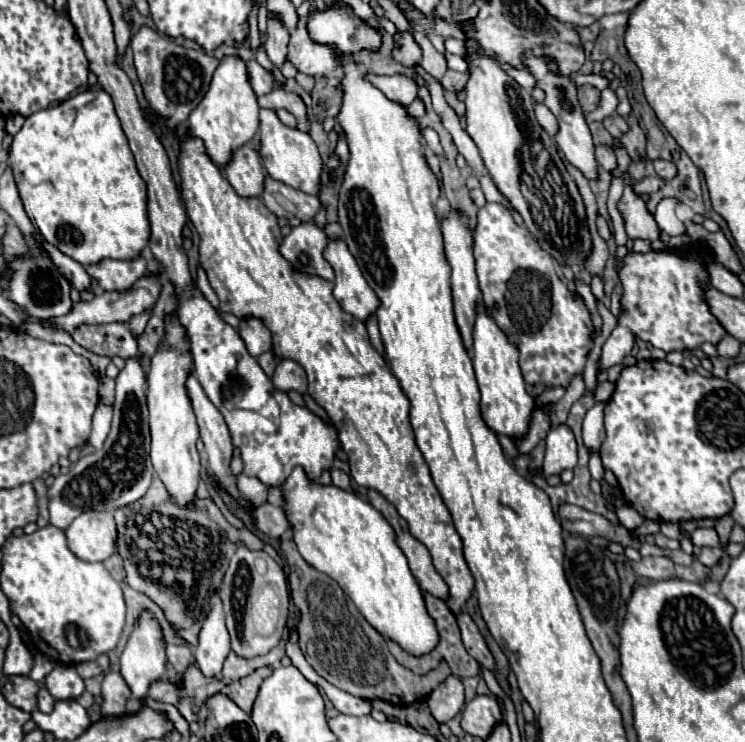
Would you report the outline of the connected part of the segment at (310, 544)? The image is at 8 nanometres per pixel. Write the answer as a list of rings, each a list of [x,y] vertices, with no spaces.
[[[295,467],[283,483],[283,493],[287,499],[287,517],[295,531],[293,539],[303,559],[335,579],[367,623],[385,639],[395,641],[415,657],[431,653],[439,643],[435,621],[425,609],[423,591],[385,517],[369,501],[351,491],[309,481],[301,467]]]

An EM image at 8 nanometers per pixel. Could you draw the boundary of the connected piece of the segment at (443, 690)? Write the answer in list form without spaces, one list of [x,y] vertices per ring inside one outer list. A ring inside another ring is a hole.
[[[451,675],[445,679],[445,683],[441,683],[435,691],[431,691],[431,695],[427,697],[427,705],[431,709],[431,715],[439,721],[439,723],[447,723],[449,719],[453,719],[461,707],[465,703],[463,697],[463,685],[461,681]]]

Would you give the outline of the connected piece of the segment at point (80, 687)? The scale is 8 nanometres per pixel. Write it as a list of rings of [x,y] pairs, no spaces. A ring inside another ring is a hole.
[[[55,665],[55,669],[45,677],[45,687],[57,701],[77,699],[85,691],[85,683],[73,665]]]

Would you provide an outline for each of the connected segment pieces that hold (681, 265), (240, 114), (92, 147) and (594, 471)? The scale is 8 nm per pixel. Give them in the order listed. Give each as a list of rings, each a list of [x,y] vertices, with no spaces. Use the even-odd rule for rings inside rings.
[[[697,243],[693,251],[689,253],[679,253],[675,249],[663,249],[663,251],[647,251],[647,253],[637,253],[637,251],[629,251],[621,261],[619,261],[619,281],[621,281],[621,315],[617,319],[617,325],[613,329],[613,333],[609,335],[609,339],[603,345],[603,355],[601,355],[601,369],[603,373],[599,375],[599,383],[607,379],[607,369],[611,365],[621,363],[627,355],[631,355],[631,349],[635,345],[635,339],[643,339],[649,341],[653,347],[671,353],[671,351],[693,351],[697,347],[701,347],[705,341],[717,345],[727,331],[723,329],[723,325],[717,321],[717,317],[711,313],[707,299],[705,299],[705,291],[701,285],[709,283],[709,273],[707,273],[707,265],[713,261],[713,253],[709,251],[707,245]]]
[[[235,55],[223,57],[213,73],[213,81],[209,85],[207,95],[189,117],[187,133],[203,139],[207,155],[211,155],[211,159],[219,167],[223,167],[231,159],[233,149],[239,149],[241,145],[249,143],[257,131],[259,131],[259,105],[257,95],[249,83],[247,63]]]
[[[83,91],[59,105],[29,115],[13,139],[7,163],[13,169],[21,201],[33,225],[47,243],[81,265],[87,267],[103,259],[137,259],[147,245],[151,231],[145,181],[135,167],[129,141],[121,129],[113,101],[105,91]]]
[[[591,451],[589,471],[592,479],[601,481],[604,478],[605,469],[603,465],[601,465],[601,457],[599,457],[599,453],[597,453],[597,451]]]

